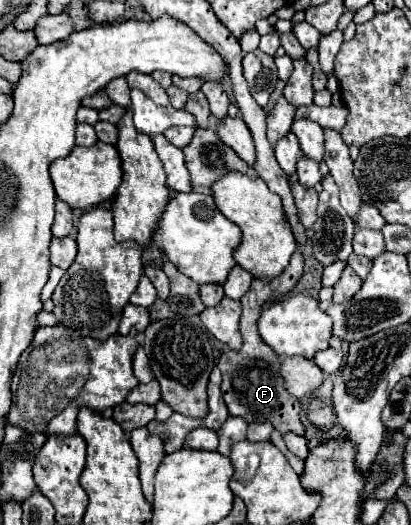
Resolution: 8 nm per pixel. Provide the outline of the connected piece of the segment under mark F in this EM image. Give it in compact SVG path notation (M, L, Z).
M297 250L291 256L291 262L289 262L287 270L283 270L283 274L279 278L275 278L275 282L253 280L251 290L241 298L243 314L241 314L239 332L243 336L243 348L223 352L221 358L219 358L219 364L217 364L221 374L223 374L221 392L223 392L223 400L229 408L229 414L243 418L247 424L267 420L281 434L287 434L287 432L305 434L305 424L301 422L303 408L301 408L301 402L287 392L285 380L281 376L281 360L275 354L275 350L271 350L271 346L267 346L263 342L263 338L259 336L257 320L259 320L259 314L261 314L263 306L279 300L281 296L287 296L295 288L295 284L299 282L301 274L303 274L303 256Z

